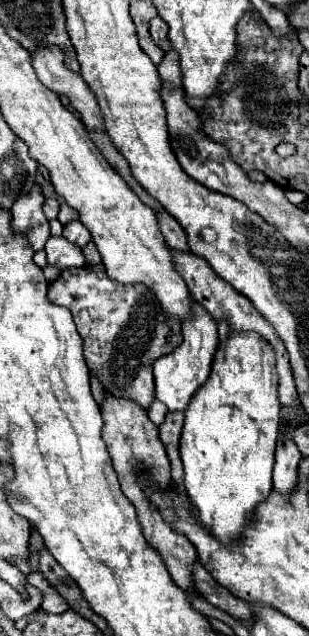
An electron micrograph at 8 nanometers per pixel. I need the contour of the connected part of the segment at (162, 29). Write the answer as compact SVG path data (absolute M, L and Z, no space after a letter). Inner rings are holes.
M155 16L149 22L149 32L151 32L151 38L157 42L157 46L167 52L169 50L169 40L167 40L167 24L165 24L165 20Z

